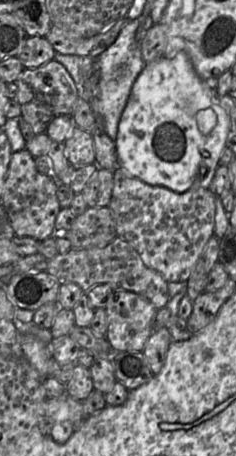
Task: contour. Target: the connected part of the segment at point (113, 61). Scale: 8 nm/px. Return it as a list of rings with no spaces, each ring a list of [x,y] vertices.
[[[138,18],[129,20],[121,29],[114,43],[95,59],[100,68],[98,93],[92,98],[91,104],[95,112],[103,119],[103,129],[110,139],[115,142],[117,129],[122,112],[129,98],[135,79],[145,66],[142,58],[141,44],[136,41]]]

